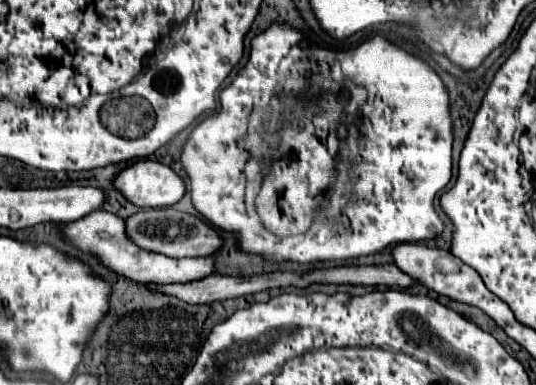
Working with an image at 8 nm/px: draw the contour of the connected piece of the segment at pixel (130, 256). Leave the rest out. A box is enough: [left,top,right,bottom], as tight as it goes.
[64,210,216,284]

